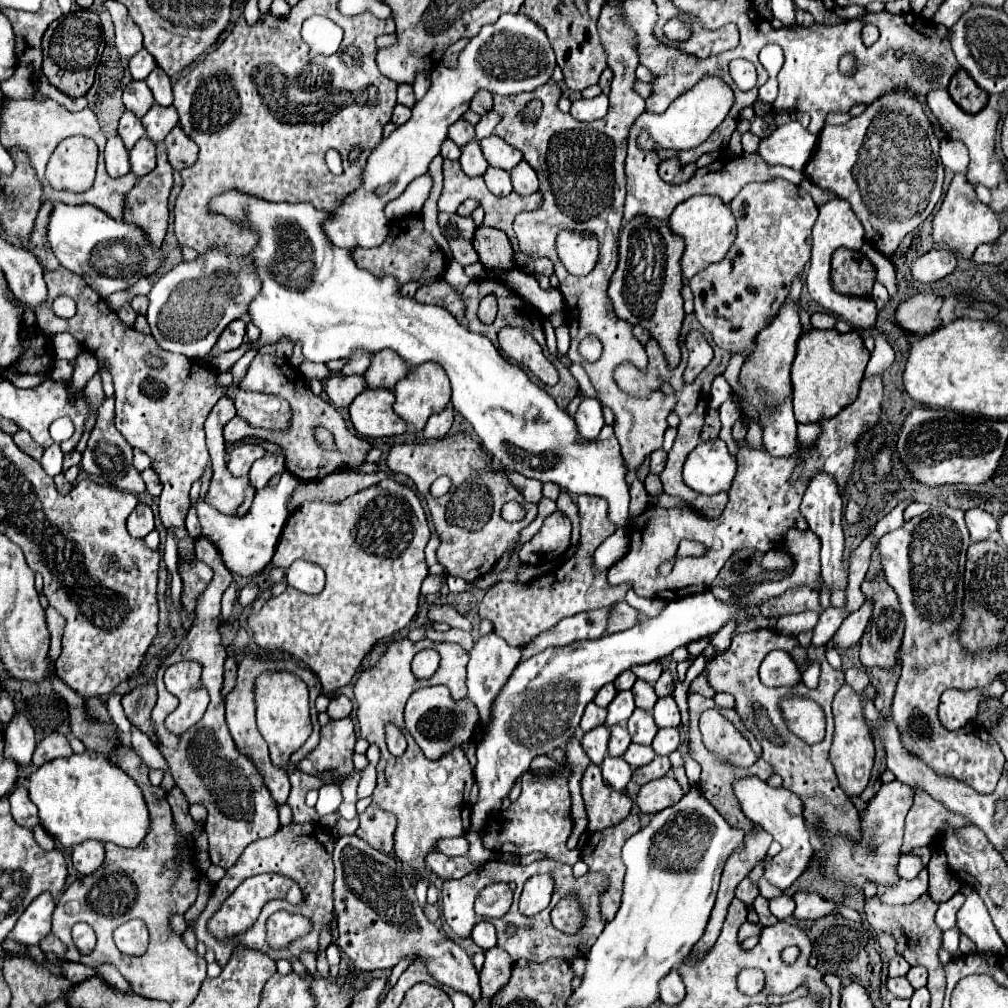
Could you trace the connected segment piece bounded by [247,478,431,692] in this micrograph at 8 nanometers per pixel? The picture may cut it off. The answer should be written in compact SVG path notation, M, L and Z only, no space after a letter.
M391 478L369 486L343 502L303 502L301 508L289 516L271 562L279 568L289 568L297 558L317 562L325 570L327 584L321 594L305 594L287 588L281 596L269 598L259 612L249 614L247 628L251 630L255 644L265 652L285 652L307 664L307 668L319 676L323 692L333 692L335 688L349 684L373 644L379 638L405 628L415 616L421 582L429 574L423 554L429 534L427 516L417 494Z

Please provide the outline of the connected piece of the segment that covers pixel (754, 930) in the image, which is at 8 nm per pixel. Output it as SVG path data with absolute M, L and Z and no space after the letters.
M746 921L739 929L738 932L738 940L741 944L745 938L748 938L749 936L759 936L761 933L763 926L758 924L752 924L748 921Z

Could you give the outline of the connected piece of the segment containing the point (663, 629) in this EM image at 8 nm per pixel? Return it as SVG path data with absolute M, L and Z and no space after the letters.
M705 590L701 594L669 602L659 616L641 620L629 630L607 634L597 640L549 648L525 662L519 662L507 686L497 696L493 704L493 720L477 746L475 782L479 786L479 800L471 806L471 828L483 836L487 818L501 810L503 798L509 796L515 780L527 772L531 760L537 754L547 754L557 746L567 744L571 732L579 726L585 706L605 684L613 682L621 672L635 664L661 660L679 646L703 636L713 636L729 618L735 618L739 624L747 616L749 612L743 612L737 604L719 602L709 590Z

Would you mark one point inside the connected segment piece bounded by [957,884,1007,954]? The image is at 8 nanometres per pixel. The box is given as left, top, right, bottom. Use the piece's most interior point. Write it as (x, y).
(973, 920)

